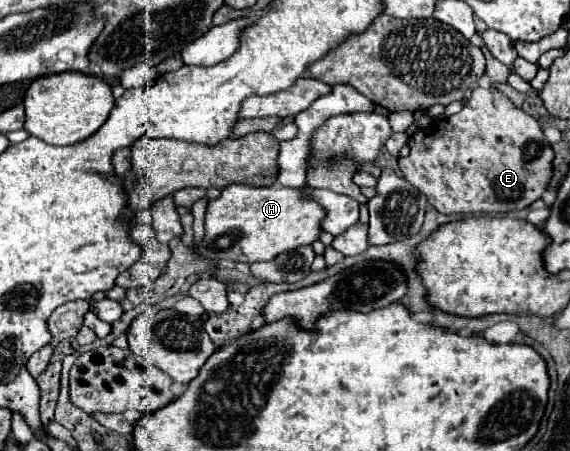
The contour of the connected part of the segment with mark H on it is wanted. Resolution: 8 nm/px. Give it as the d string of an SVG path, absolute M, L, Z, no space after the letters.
M230 185L220 191L218 199L208 201L206 235L198 247L198 255L212 261L270 261L284 251L318 241L324 233L322 217L326 217L326 211L304 189Z

